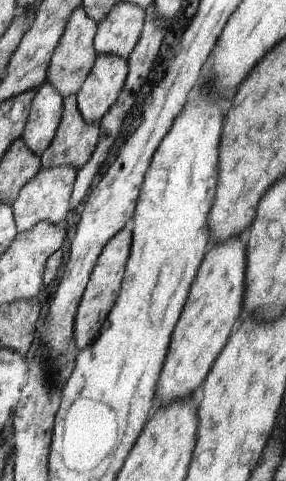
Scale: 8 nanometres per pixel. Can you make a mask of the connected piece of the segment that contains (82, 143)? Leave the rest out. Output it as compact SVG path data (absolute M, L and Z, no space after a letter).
M76 95L63 97L63 111L56 134L41 156L42 167L60 165L82 168L99 141L101 121L88 124L80 114Z

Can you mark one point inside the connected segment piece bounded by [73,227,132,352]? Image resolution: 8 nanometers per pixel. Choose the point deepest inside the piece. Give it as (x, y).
(102, 289)

